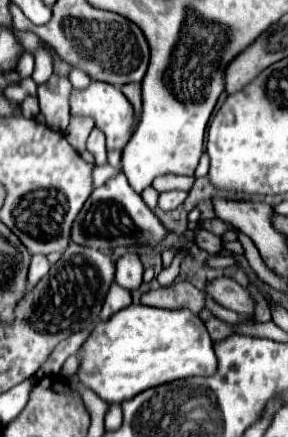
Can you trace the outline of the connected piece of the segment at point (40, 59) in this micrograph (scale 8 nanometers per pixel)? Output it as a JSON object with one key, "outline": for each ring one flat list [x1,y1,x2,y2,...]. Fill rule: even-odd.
{"outline":[[40,48,36,54,36,68,34,68,34,82,48,82,48,78,52,76,52,58,50,58,50,52]]}

